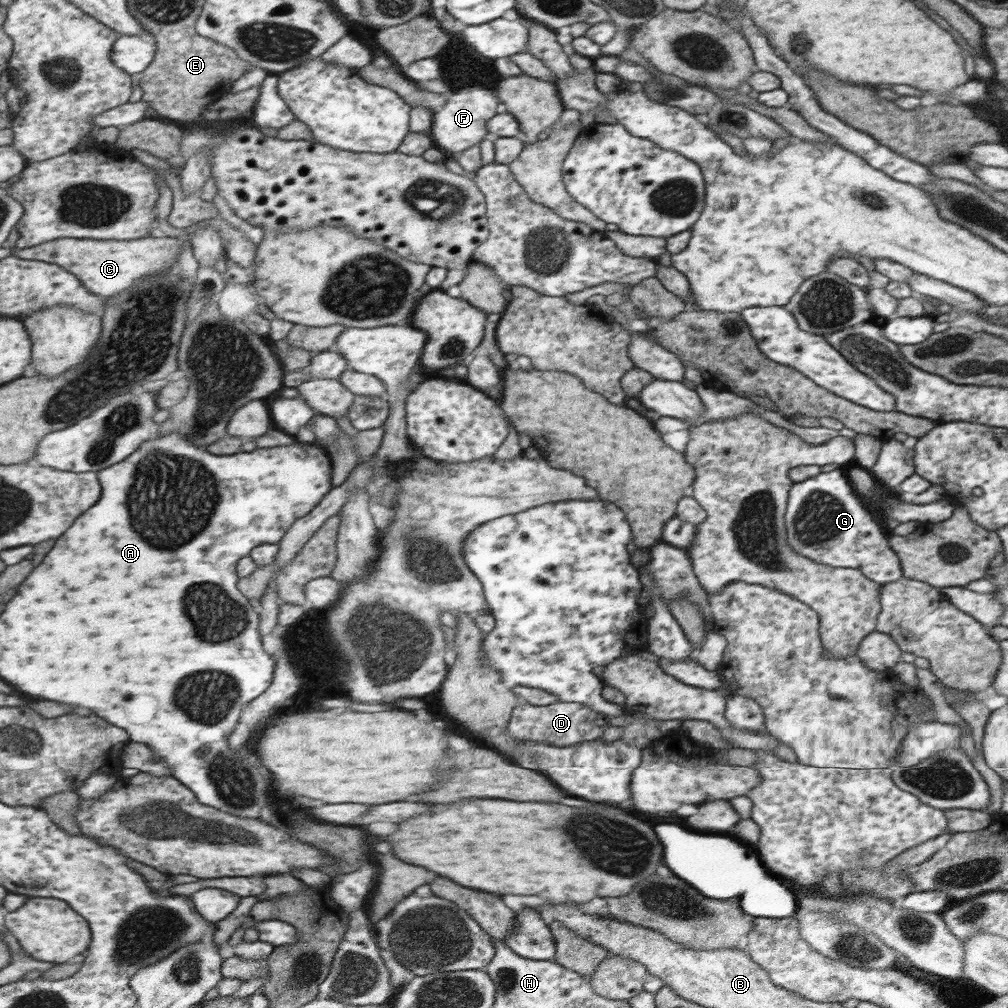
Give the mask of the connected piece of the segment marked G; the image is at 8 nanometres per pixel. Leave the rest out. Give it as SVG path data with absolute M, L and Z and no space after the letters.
M843 468L820 472L790 487L784 515L787 542L795 552L815 564L831 568L853 568L880 585L894 582L901 576L898 555L893 554L883 530L859 504L849 482L839 470Z

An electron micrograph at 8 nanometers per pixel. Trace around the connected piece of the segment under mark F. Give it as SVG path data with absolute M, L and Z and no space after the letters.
M487 88L459 90L446 100L438 112L432 113L429 137L435 142L436 148L438 150L441 148L447 156L471 148L473 145L477 145L477 142L481 142L483 136L488 132L487 124L489 118L495 116L497 104L499 104L499 100Z

